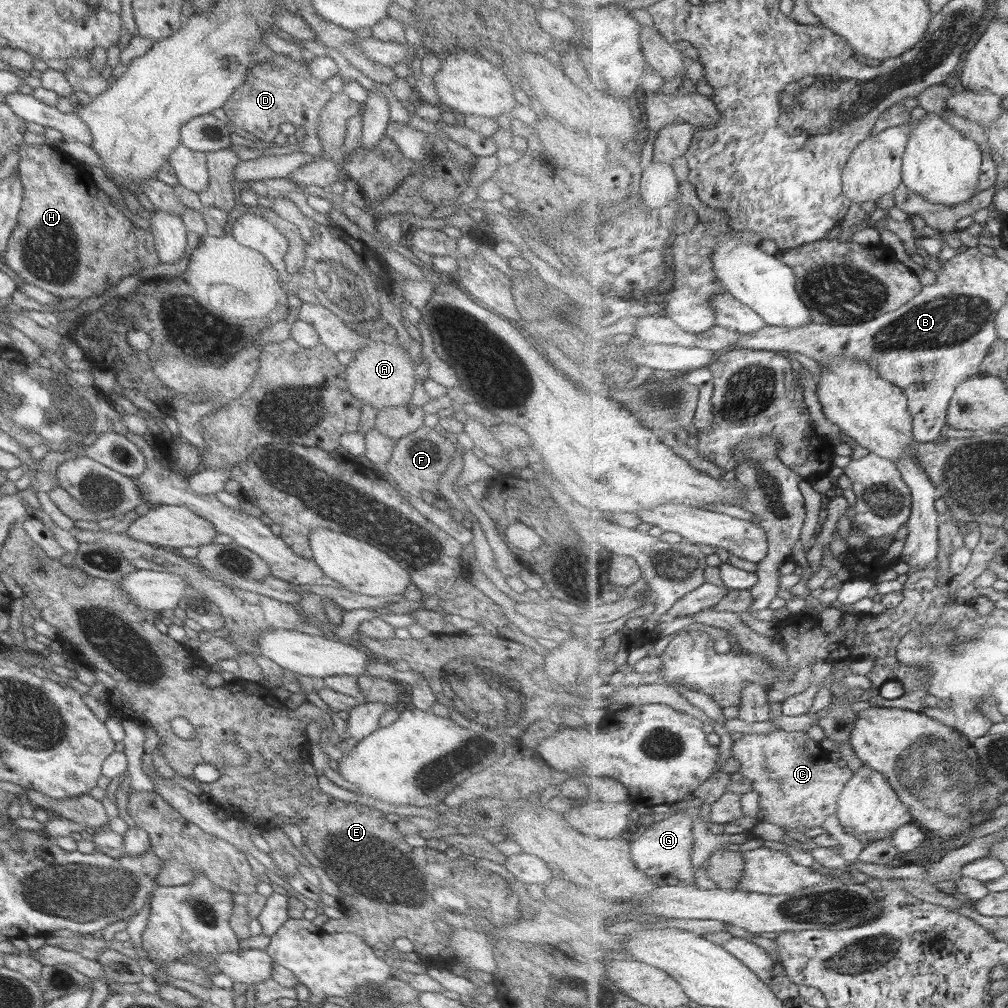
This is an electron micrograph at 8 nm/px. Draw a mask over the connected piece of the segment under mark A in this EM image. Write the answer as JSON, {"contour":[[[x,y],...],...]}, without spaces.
{"contour":[[[371,335],[367,337],[365,347],[353,354],[351,362],[344,368],[343,375],[347,390],[353,398],[361,404],[380,410],[393,406],[405,406],[409,403],[417,377],[414,367],[407,353],[407,347],[403,344],[399,344],[397,340],[390,344]]]}

